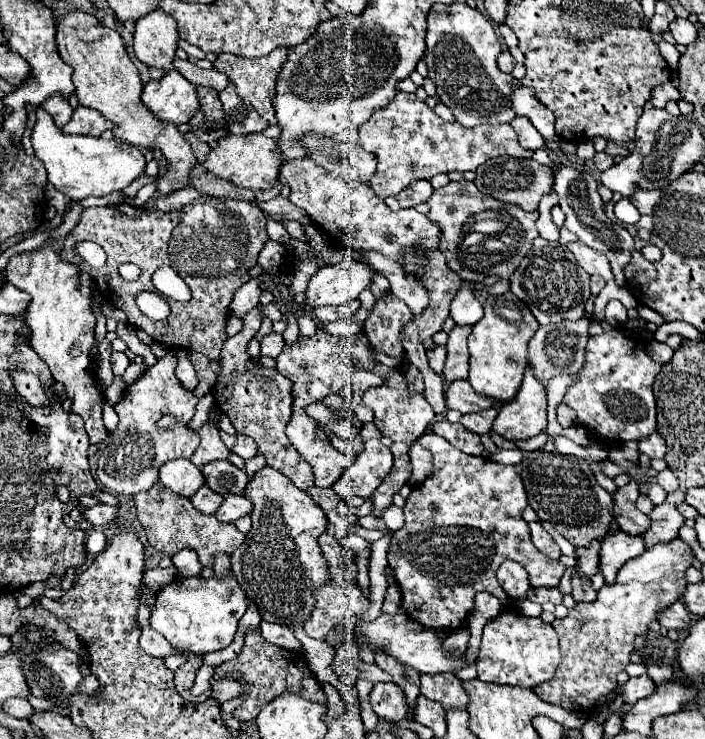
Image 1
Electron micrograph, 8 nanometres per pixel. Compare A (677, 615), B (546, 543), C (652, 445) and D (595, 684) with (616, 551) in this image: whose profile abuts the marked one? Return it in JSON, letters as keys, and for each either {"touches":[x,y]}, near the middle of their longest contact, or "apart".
{"A":"apart","B":"apart","C":"apart","D":{"touches":[622,566]}}

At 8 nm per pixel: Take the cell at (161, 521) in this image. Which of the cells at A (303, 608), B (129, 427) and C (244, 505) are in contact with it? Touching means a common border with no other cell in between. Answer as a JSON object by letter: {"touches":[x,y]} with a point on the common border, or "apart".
{"A":{"touches":[239,546]},"B":{"touches":[146,489]},"C":{"touches":[221,520]}}

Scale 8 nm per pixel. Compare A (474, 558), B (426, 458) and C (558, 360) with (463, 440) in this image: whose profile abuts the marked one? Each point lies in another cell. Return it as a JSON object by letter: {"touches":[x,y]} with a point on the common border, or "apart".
{"A":{"touches":[455,446]},"B":"apart","C":"apart"}

